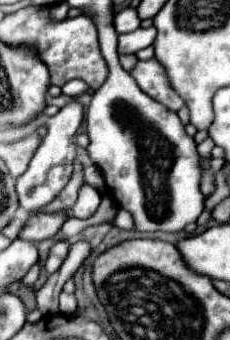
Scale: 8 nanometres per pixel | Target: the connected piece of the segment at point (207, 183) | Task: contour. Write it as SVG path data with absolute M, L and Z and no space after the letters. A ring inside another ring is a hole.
M202 158L202 166L204 166L204 176L202 176L202 192L204 192L204 196L210 196L210 194L214 192L214 178L212 178L210 170L208 170L208 160L204 160L204 158Z

